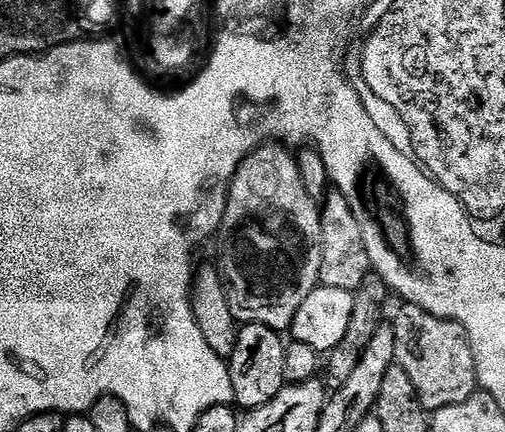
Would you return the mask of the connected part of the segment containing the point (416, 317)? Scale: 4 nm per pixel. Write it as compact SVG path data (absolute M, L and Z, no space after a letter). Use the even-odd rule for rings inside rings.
M404 304L402 308L393 318L395 364L408 373L413 387L417 387L417 399L421 399L424 409L428 411L453 407L453 403L465 403L465 399L477 392L479 383L473 347L465 327L456 321L429 315L429 311L416 305Z

